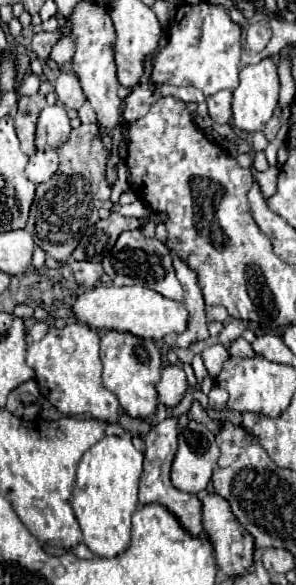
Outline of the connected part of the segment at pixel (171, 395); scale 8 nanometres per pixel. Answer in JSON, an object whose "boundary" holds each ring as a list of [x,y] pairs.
{"boundary":[[[165,366],[161,374],[161,382],[157,384],[157,394],[159,394],[159,404],[167,408],[175,408],[185,390],[187,390],[187,378],[185,372],[179,366]]]}

